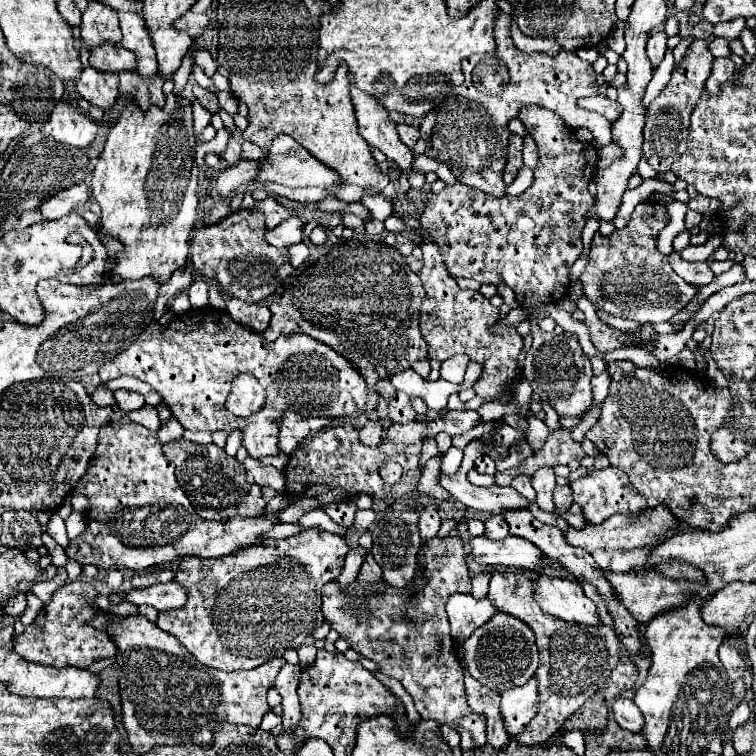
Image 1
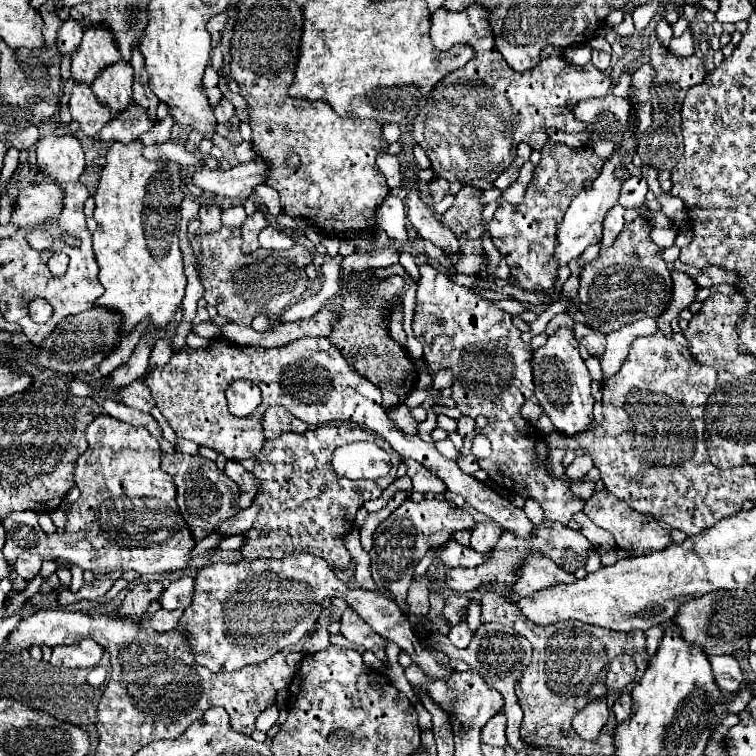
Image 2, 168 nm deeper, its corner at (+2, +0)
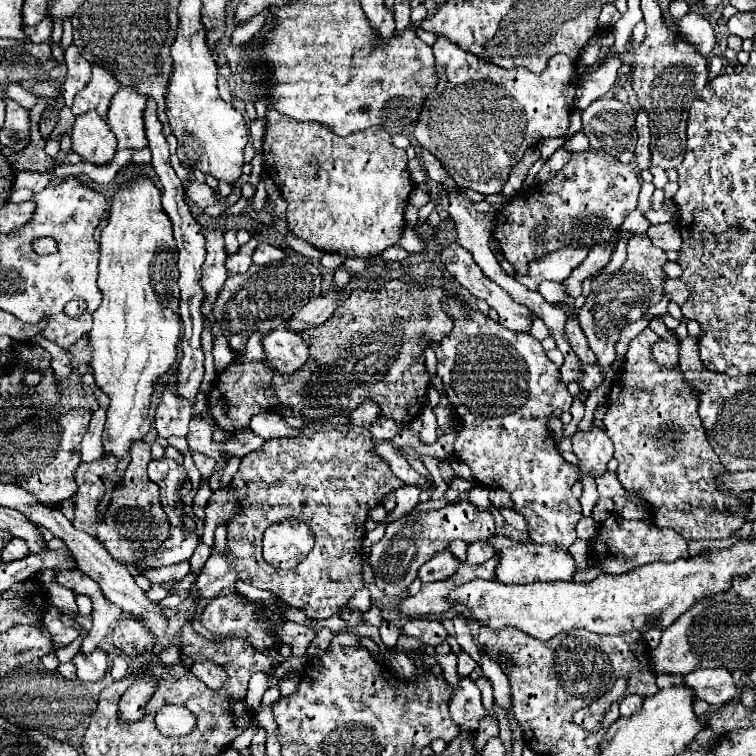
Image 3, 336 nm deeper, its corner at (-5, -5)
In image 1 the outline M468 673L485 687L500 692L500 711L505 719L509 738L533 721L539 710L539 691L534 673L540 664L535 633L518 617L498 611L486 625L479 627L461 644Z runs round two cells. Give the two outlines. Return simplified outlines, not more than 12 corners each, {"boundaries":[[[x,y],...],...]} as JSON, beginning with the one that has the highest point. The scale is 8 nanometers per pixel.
{"boundaries":[[[502,611],[461,645],[470,676],[497,692],[540,664],[536,637]],[[537,678],[503,690],[500,711],[509,738],[537,716]]]}

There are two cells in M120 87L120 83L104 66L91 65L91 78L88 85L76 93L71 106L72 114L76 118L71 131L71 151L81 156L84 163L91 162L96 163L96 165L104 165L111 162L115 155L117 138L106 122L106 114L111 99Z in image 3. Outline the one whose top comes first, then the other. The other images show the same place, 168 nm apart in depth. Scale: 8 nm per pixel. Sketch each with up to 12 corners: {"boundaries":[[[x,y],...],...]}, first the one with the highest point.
{"boundaries":[[[91,65],[91,78],[74,98],[71,111],[94,110],[106,119],[121,87],[104,66]],[[94,110],[75,118],[71,151],[104,165],[117,138]]]}

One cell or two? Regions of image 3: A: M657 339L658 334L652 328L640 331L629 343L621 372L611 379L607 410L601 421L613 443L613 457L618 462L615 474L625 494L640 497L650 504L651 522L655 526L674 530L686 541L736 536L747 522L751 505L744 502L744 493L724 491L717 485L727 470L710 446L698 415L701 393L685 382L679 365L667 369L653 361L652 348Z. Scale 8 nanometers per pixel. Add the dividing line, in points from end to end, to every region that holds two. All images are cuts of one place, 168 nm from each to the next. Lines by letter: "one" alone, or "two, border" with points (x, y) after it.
A: one

